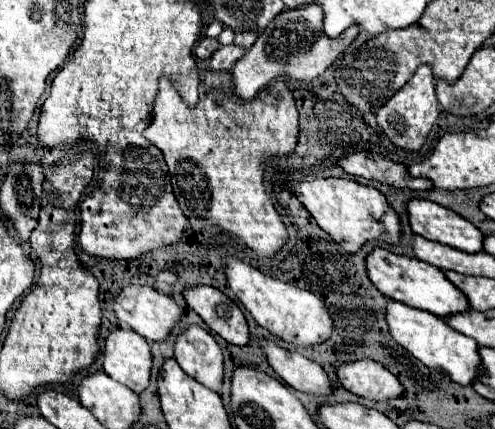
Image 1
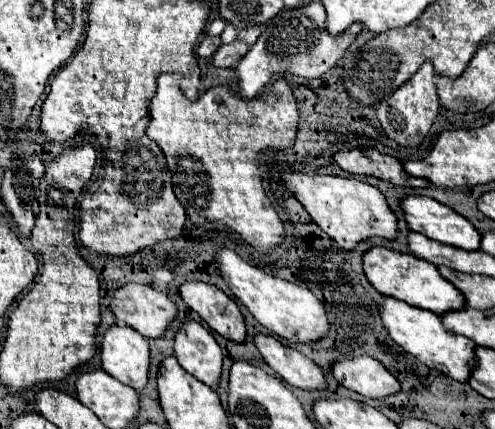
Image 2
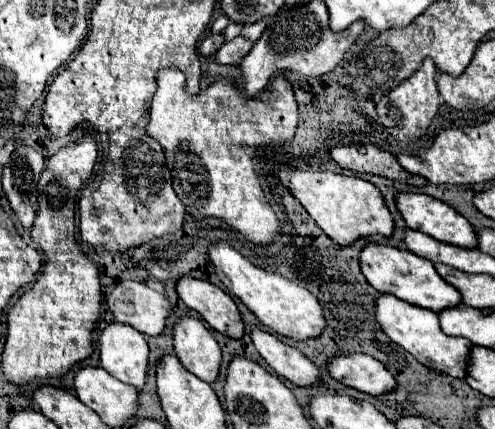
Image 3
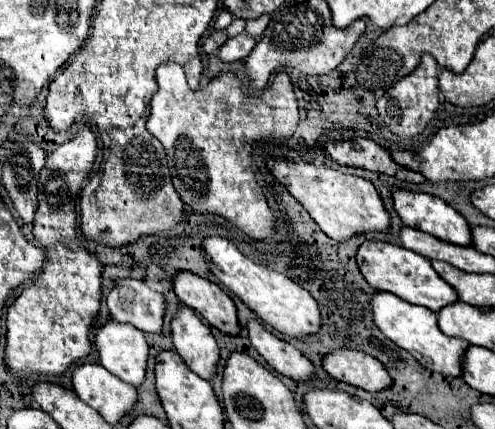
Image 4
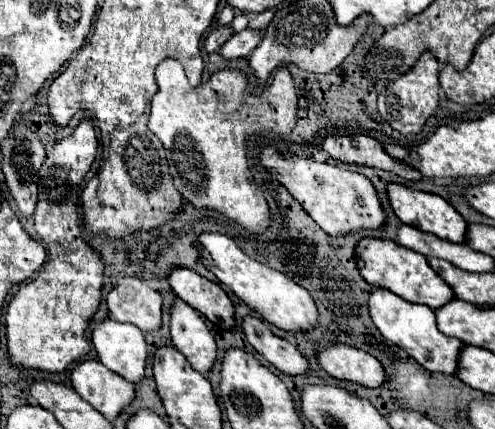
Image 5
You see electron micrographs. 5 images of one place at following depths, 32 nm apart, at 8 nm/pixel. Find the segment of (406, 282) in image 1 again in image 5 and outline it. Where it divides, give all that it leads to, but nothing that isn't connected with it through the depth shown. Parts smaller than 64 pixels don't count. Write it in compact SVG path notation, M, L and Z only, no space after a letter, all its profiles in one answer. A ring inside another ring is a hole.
M362 238L356 246L356 258L360 274L368 284L388 288L404 300L438 308L444 306L444 302L448 302L450 298L454 298L452 288L428 266L426 256L420 256L418 252L412 252L410 248L404 248L392 240Z

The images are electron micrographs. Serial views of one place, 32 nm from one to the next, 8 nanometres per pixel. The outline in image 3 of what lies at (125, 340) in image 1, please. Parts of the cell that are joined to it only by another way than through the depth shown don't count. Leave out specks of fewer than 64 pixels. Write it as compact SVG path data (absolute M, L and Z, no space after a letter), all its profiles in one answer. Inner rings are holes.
M112 322L98 336L100 364L118 380L142 388L148 370L148 344L144 334L128 324Z

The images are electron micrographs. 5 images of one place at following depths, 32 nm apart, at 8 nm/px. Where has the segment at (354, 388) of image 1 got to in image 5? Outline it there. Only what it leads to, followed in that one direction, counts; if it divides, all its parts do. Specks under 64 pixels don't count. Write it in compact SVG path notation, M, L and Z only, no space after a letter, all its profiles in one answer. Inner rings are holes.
M316 344L318 364L334 378L352 380L368 388L376 388L384 382L382 364L364 350L356 350L348 344Z

